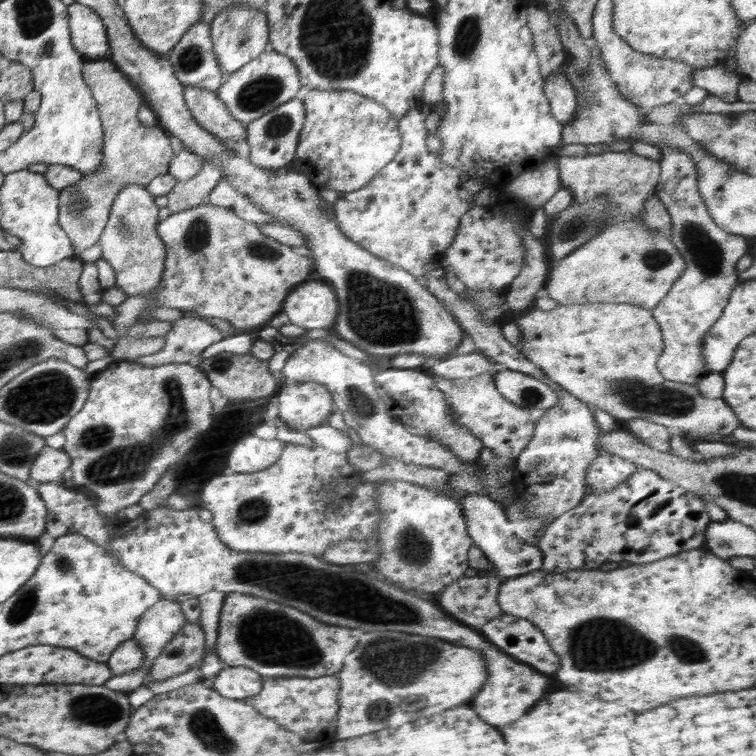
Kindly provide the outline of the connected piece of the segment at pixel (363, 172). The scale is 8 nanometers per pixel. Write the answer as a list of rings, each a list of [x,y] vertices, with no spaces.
[[[305,90],[301,94],[301,100],[305,106],[305,121],[302,125],[299,141],[295,150],[295,158],[286,166],[300,174],[306,174],[311,185],[320,188],[329,188],[330,190],[337,190],[338,192],[354,192],[360,190],[365,184],[368,184],[382,170],[400,150],[402,144],[402,135],[399,131],[399,120],[394,118],[382,104],[372,101],[372,98],[365,98],[354,92],[353,90]]]

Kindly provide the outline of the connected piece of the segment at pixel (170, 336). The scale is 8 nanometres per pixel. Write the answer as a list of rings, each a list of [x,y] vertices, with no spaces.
[[[184,317],[180,320],[172,321],[172,330],[165,335],[166,342],[160,352],[141,356],[134,364],[140,366],[162,366],[170,363],[191,363],[196,357],[204,352],[206,348],[224,339],[224,334],[210,322],[200,320],[200,318]]]

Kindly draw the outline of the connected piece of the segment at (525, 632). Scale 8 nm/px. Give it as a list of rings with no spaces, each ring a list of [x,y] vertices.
[[[502,613],[478,630],[490,643],[496,645],[508,656],[531,666],[536,671],[546,675],[555,674],[560,666],[559,656],[551,649],[544,633],[525,618]]]

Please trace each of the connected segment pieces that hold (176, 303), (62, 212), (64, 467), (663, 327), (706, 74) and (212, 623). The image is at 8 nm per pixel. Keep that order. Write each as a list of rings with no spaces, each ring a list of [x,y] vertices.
[[[201,203],[198,206],[188,207],[186,210],[181,210],[176,214],[171,214],[164,220],[160,220],[155,228],[156,234],[159,234],[160,240],[164,243],[164,248],[166,249],[166,258],[165,258],[165,267],[161,274],[161,279],[159,280],[159,289],[153,294],[154,298],[146,298],[146,295],[134,295],[134,297],[127,297],[124,302],[118,304],[114,308],[116,312],[116,319],[112,321],[114,330],[117,332],[120,339],[128,338],[128,328],[134,326],[137,323],[138,315],[150,307],[150,304],[156,304],[156,307],[160,308],[173,308],[180,309],[181,311],[186,311],[186,313],[191,315],[198,315],[201,317],[208,318],[218,318],[224,319],[230,322],[236,329],[246,329],[246,328],[255,328],[260,329],[269,324],[270,320],[275,316],[278,316],[282,313],[282,306],[284,300],[288,295],[296,288],[297,285],[300,285],[300,282],[305,282],[311,276],[310,271],[313,270],[313,258],[311,256],[300,255],[297,253],[297,249],[294,253],[292,250],[293,246],[288,246],[287,244],[282,244],[281,242],[276,242],[275,238],[270,238],[269,236],[264,236],[259,230],[254,222],[248,222],[242,218],[238,218],[234,212],[228,210],[227,208],[222,208],[221,206],[212,206],[211,204]]]
[[[108,58],[87,60],[82,76],[99,112],[103,128],[103,159],[95,172],[83,174],[76,184],[60,190],[58,224],[71,240],[73,256],[97,244],[107,223],[112,201],[124,186],[137,184],[144,187],[159,174],[168,173],[173,157],[169,133],[159,124],[144,126],[139,121],[137,114],[144,105],[144,97],[114,62]]]
[[[44,447],[36,457],[31,466],[29,483],[38,485],[39,483],[61,482],[70,468],[71,458],[63,449]]]
[[[660,145],[658,150],[661,152],[661,173],[656,195],[671,218],[672,244],[687,266],[666,297],[652,310],[652,317],[664,336],[658,371],[664,379],[694,385],[710,374],[706,369],[706,358],[701,353],[704,338],[722,316],[733,289],[740,284],[736,262],[748,253],[750,240],[726,232],[713,221],[697,187],[695,162],[688,153],[668,145]]]
[[[725,63],[695,70],[691,79],[694,87],[704,88],[726,103],[737,102],[737,88],[743,80],[737,74],[729,73]]]
[[[212,590],[199,596],[199,624],[205,636],[205,654],[214,651],[218,638],[219,616],[226,593]]]

